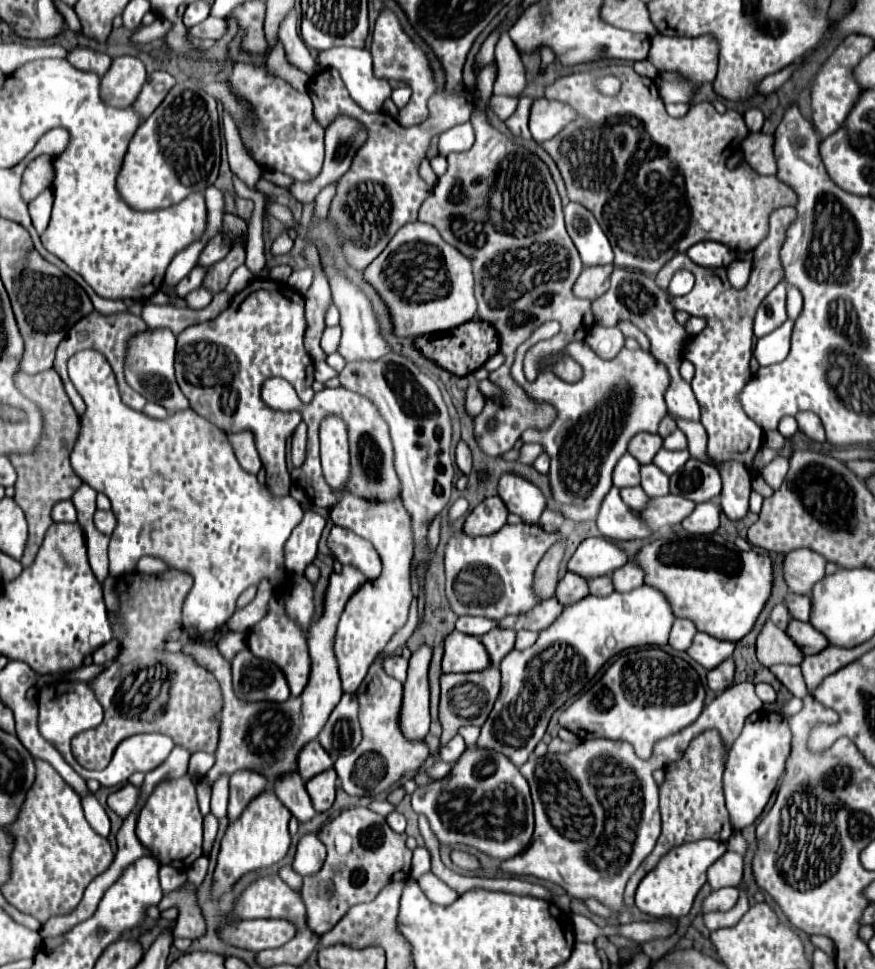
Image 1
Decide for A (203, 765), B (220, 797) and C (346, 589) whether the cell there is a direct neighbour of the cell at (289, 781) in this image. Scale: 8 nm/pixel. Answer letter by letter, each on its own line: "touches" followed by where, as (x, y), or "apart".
A: apart
B: apart
C: touches (282, 775)

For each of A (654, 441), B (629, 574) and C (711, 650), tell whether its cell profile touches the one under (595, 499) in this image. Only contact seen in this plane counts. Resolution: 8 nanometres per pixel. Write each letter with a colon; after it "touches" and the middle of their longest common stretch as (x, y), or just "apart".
A: touches (635, 434)
B: apart
C: apart

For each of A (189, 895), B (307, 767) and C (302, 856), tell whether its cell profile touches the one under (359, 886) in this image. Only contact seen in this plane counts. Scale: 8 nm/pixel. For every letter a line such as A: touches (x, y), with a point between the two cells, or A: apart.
A: apart
B: apart
C: touches (325, 856)

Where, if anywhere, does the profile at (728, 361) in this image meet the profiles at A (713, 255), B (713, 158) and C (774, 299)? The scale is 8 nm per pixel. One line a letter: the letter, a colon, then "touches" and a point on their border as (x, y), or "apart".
A: touches (702, 265)
B: touches (768, 224)
C: touches (762, 301)

